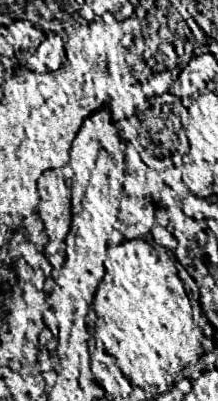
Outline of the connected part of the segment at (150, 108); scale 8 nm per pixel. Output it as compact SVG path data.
M163 93L139 103L139 107L135 109L131 117L119 121L119 129L123 139L133 145L133 149L139 153L141 161L147 167L155 171L163 171L171 165L177 165L181 157L187 153L187 137L183 129L183 119L187 119L187 109L183 107L181 99L169 93Z

